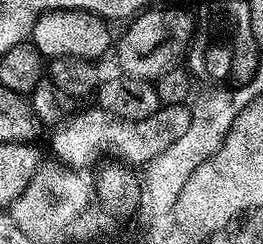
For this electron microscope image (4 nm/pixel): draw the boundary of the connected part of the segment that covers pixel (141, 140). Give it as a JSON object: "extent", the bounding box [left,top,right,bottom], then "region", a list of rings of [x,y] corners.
{"extent":[52,103,192,170],"region":[[[187,103],[166,104],[150,114],[150,118],[141,120],[117,120],[109,112],[99,106],[88,108],[71,117],[53,134],[52,148],[56,151],[55,159],[69,168],[77,170],[87,169],[87,164],[95,158],[99,148],[109,148],[117,152],[128,164],[143,166],[150,162],[150,158],[158,158],[162,150],[167,150],[173,142],[178,142],[182,134],[190,126],[192,117],[191,107]]]}

